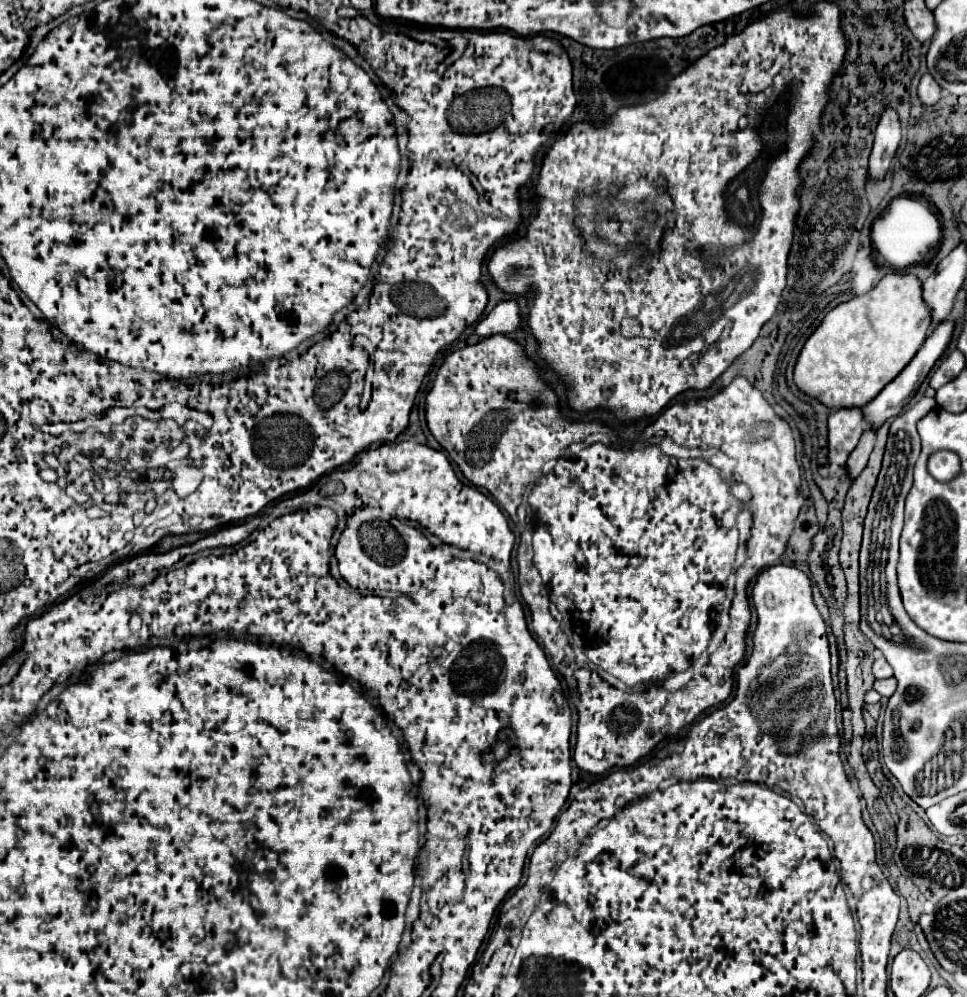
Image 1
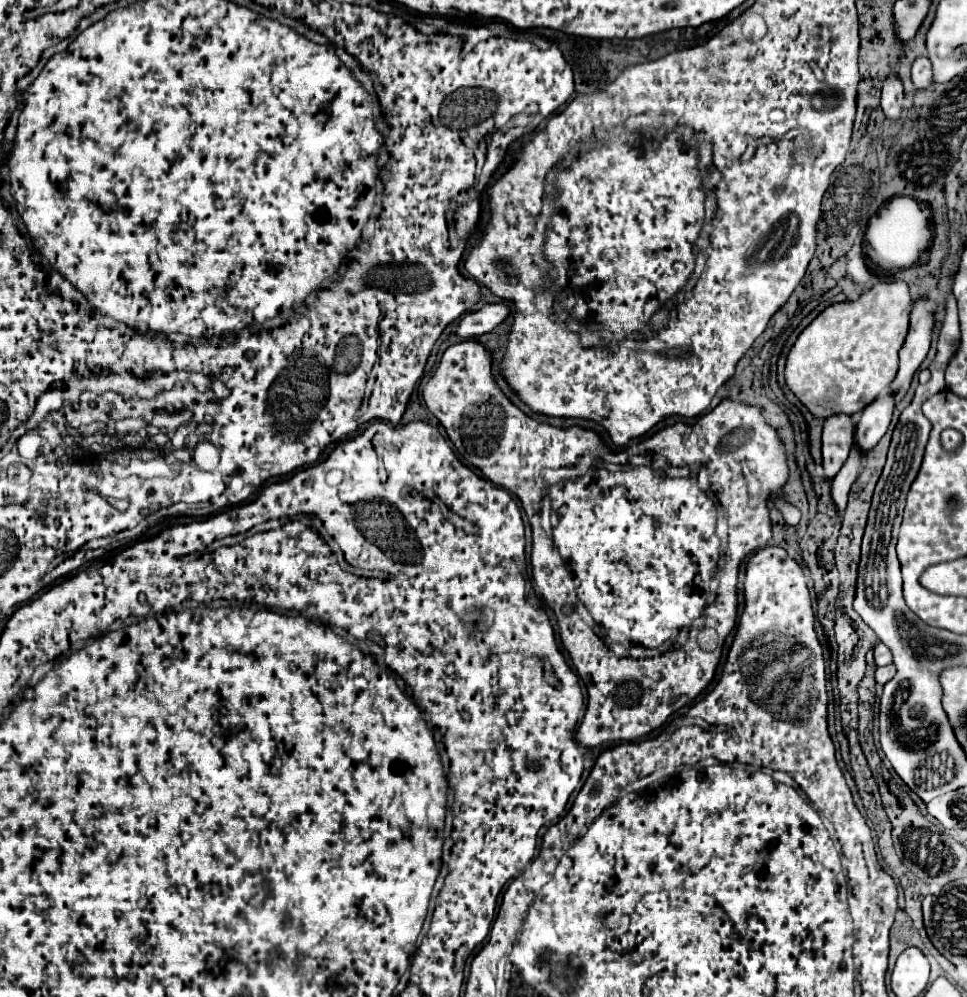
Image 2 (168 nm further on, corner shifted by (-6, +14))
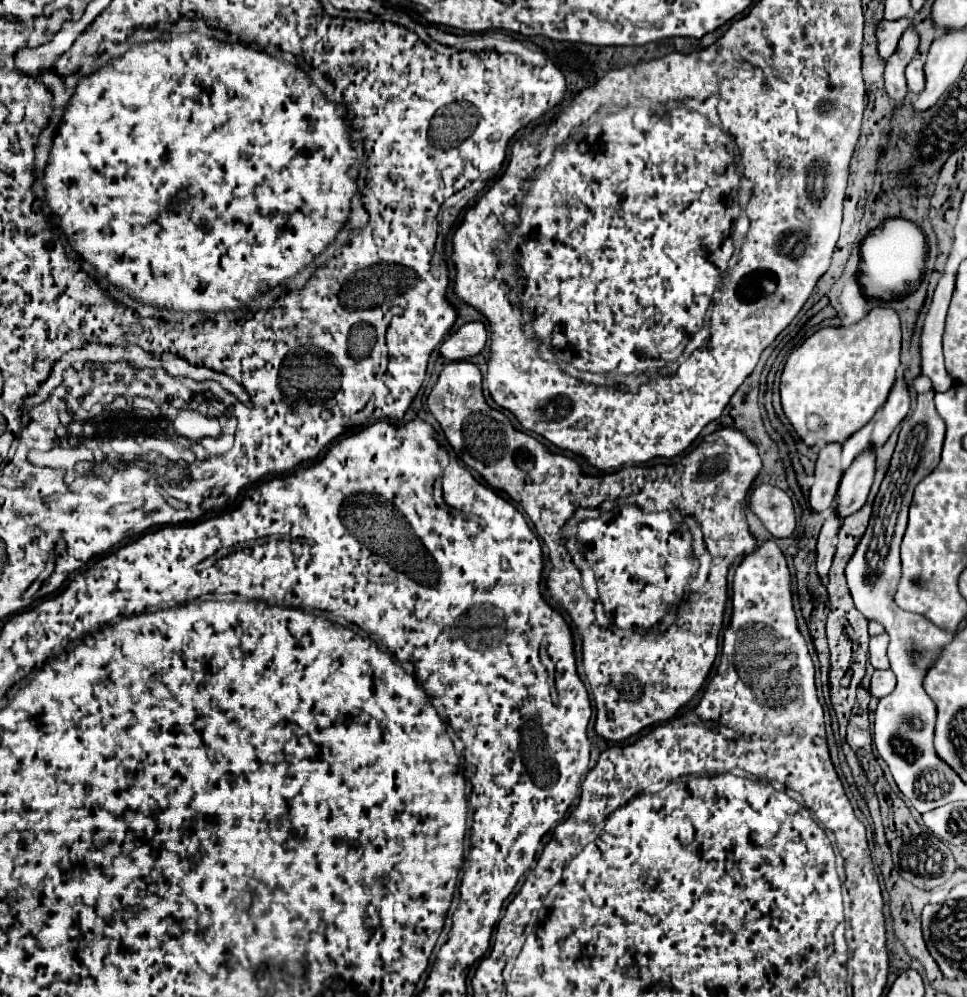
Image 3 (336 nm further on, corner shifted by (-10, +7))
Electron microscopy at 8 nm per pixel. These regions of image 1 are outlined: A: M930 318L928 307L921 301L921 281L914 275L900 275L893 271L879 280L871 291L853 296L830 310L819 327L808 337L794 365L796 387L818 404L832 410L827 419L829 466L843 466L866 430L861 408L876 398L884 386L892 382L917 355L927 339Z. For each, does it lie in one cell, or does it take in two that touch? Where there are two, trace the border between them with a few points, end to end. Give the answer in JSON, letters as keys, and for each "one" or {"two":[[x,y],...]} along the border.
{"A":{"two":[[860,408],[839,408],[832,411]]}}

